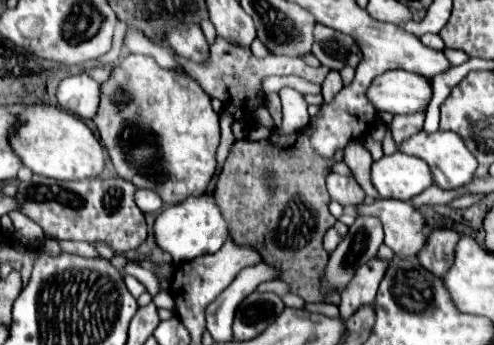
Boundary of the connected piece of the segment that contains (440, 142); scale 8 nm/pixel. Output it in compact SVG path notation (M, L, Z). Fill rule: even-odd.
M438 130L438 132L418 132L416 136L410 136L408 140L404 140L404 144L400 144L400 150L404 154L410 154L410 156L418 156L422 158L428 166L430 166L430 172L432 172L432 180L436 186L444 188L444 190L454 190L454 188L460 188L464 184L468 184L472 178L474 178L474 170L478 166L476 158L472 156L472 152L464 146L462 138L456 136L456 132L444 132L444 130Z

